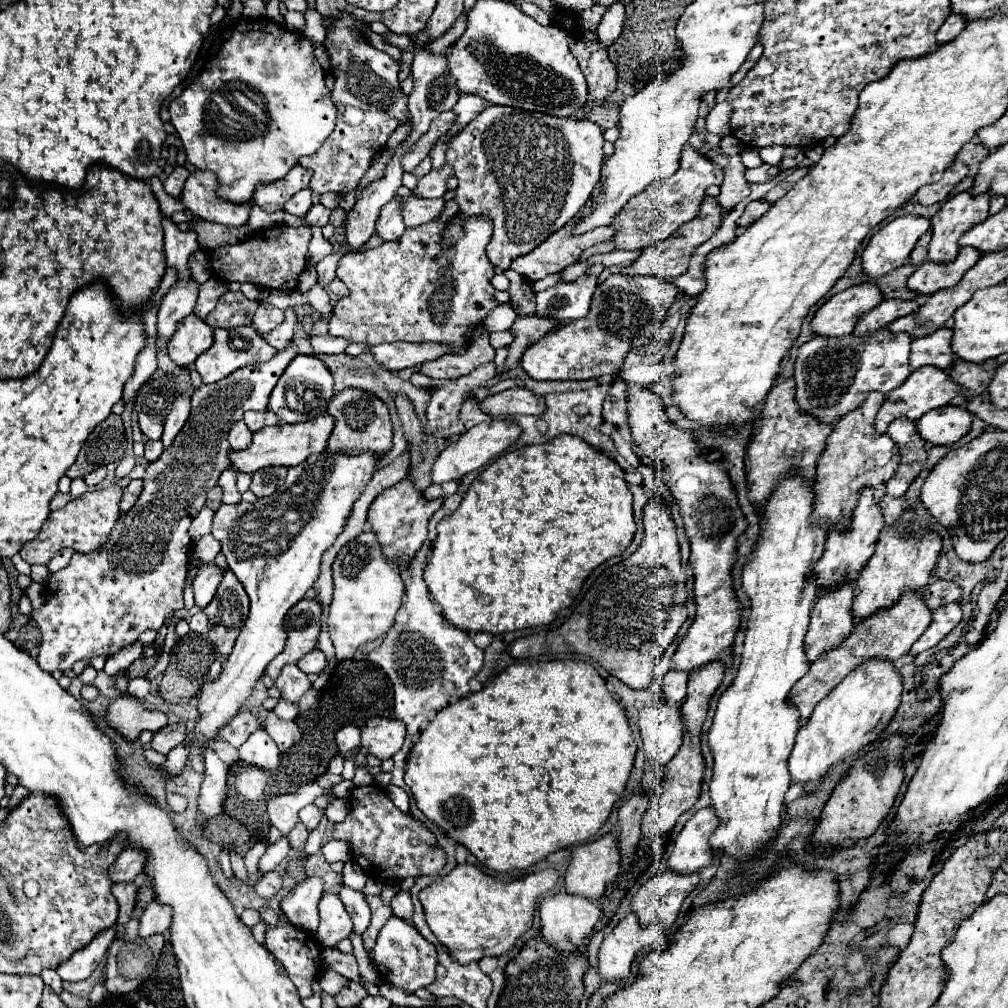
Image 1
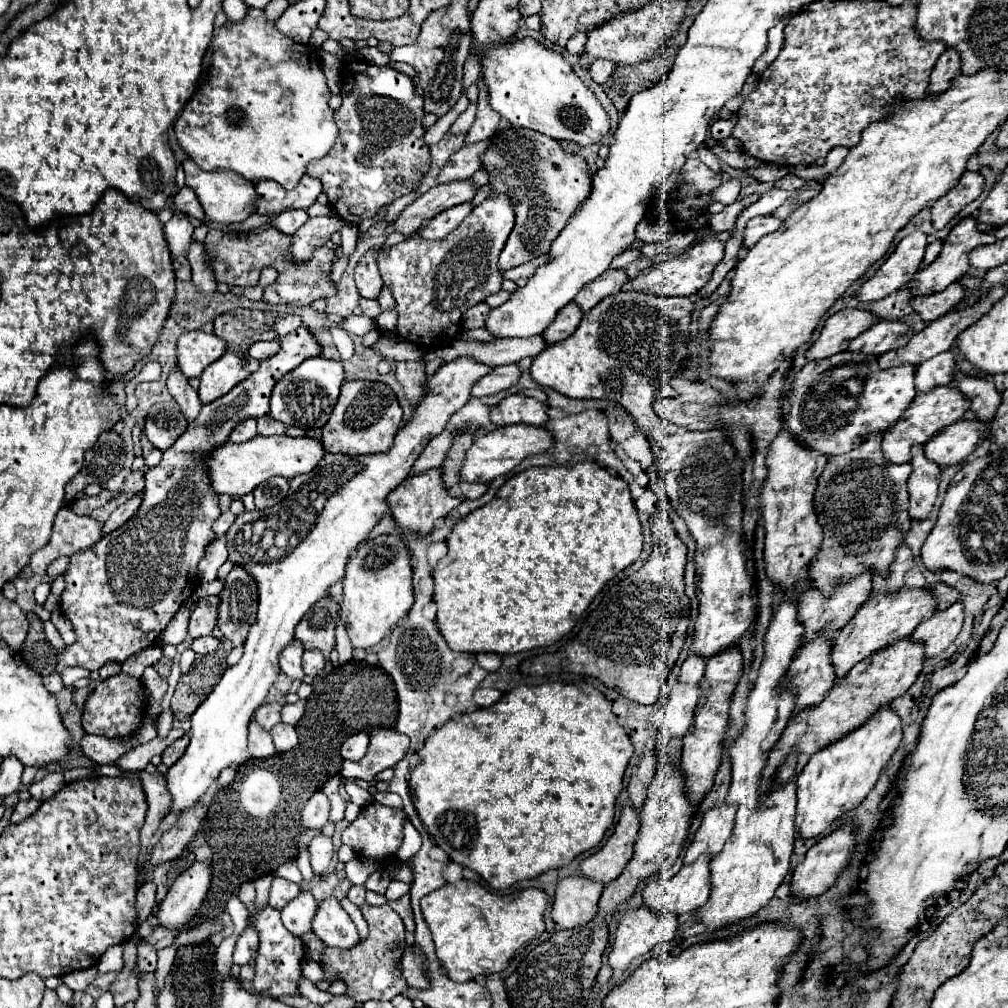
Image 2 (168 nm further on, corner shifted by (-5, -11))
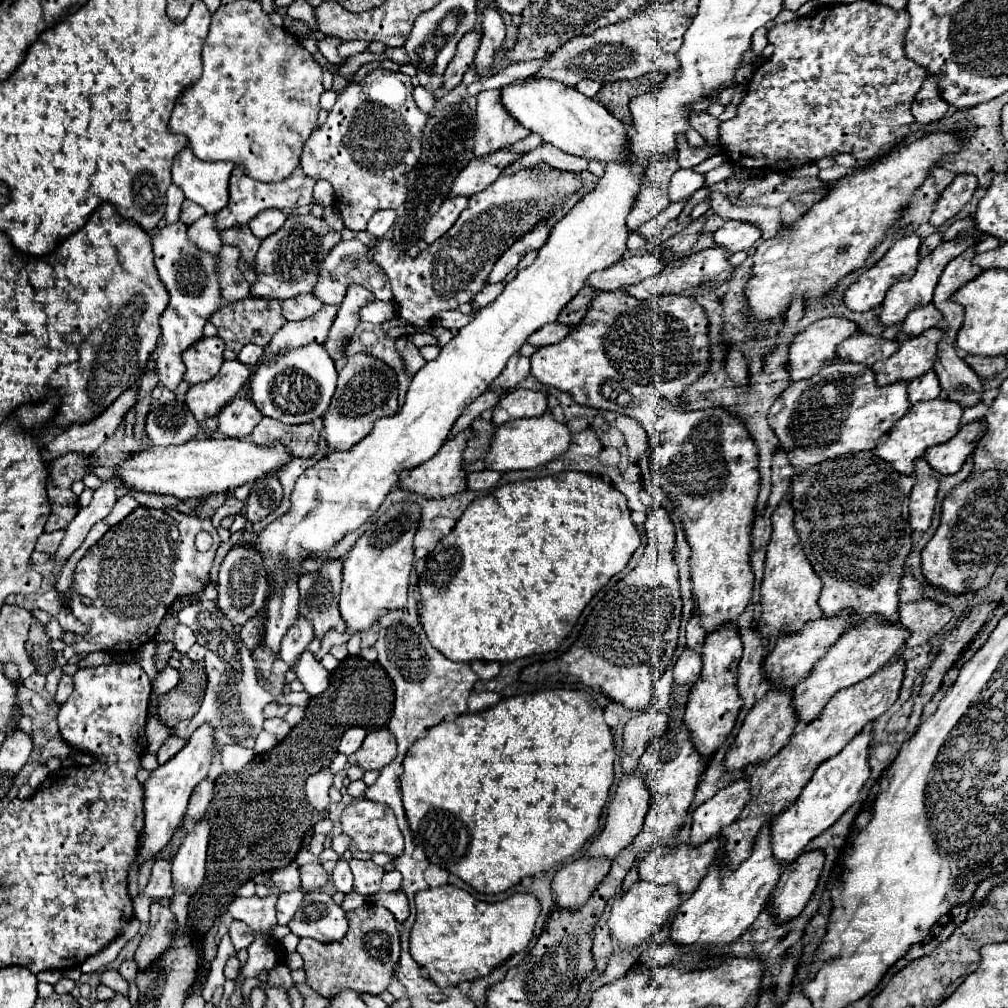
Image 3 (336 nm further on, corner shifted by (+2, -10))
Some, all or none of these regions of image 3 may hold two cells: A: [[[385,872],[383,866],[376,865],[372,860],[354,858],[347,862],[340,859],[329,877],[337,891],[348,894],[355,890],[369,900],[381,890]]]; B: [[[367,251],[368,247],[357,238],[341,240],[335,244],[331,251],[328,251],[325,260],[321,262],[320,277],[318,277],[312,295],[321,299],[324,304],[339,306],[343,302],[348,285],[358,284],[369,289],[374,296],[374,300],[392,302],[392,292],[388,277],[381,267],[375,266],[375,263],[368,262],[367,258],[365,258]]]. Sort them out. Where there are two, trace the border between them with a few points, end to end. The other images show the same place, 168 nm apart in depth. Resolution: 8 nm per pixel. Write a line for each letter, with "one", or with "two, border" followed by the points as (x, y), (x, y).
A: two, border (348, 862), (353, 877), (352, 887), (354, 889)
B: one

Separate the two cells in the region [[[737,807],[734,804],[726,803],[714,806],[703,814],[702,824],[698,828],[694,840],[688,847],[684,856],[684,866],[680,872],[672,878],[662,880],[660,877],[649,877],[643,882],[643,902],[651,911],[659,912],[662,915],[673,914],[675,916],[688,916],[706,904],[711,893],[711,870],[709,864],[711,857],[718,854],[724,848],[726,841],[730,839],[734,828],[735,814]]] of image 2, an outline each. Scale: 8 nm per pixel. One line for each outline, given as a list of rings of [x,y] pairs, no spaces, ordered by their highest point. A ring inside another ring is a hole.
[[[726,803],[714,806],[703,814],[702,824],[684,856],[684,865],[693,863],[700,855],[713,857],[722,851],[734,828],[737,807]]]
[[[700,855],[693,863],[680,868],[680,872],[672,878],[662,880],[660,877],[649,877],[643,882],[643,902],[651,911],[662,915],[673,914],[675,916],[688,916],[706,904],[711,893],[711,870],[709,855]]]

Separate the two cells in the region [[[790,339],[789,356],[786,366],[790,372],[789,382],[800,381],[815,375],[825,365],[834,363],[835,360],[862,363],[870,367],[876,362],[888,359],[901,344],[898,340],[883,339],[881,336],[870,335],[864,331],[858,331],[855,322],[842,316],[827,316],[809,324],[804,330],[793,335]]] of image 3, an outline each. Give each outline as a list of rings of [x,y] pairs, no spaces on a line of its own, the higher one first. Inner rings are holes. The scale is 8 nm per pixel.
[[[827,316],[809,324],[804,330],[793,335],[790,339],[789,356],[786,366],[790,372],[789,382],[800,381],[815,375],[825,365],[834,363],[837,359],[836,348],[843,340],[851,337],[858,331],[855,322],[842,316]]]
[[[857,331],[839,343],[836,348],[837,358],[843,361],[862,363],[870,367],[880,360],[888,359],[899,349],[900,344],[899,339],[891,341],[883,339],[881,336]]]

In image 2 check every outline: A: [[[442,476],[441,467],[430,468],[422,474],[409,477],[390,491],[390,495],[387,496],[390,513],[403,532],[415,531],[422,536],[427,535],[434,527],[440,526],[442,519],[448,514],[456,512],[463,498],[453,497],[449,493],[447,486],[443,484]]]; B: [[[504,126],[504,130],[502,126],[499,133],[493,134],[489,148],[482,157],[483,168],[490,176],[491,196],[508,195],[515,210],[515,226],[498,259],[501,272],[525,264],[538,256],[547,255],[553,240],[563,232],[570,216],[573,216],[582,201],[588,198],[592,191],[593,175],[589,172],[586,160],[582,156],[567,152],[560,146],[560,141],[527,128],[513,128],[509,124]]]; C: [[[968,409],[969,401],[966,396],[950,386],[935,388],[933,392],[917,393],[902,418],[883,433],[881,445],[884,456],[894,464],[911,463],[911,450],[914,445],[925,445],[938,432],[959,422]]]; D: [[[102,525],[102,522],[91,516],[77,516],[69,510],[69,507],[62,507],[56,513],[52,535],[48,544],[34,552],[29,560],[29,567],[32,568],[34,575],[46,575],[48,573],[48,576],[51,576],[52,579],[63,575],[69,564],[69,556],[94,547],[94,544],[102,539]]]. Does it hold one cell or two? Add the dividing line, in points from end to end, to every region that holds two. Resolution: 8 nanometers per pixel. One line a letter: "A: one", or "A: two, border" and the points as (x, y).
A: one
B: one
C: one
D: two, border (68, 557), (59, 556), (55, 558), (46, 567), (47, 572)

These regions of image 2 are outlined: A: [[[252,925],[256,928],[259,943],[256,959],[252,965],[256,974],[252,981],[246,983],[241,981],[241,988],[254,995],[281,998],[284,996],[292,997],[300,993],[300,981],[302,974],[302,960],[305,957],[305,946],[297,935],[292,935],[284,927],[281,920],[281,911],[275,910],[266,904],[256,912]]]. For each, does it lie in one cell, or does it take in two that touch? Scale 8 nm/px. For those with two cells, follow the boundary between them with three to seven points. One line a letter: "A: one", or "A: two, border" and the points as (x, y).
A: one

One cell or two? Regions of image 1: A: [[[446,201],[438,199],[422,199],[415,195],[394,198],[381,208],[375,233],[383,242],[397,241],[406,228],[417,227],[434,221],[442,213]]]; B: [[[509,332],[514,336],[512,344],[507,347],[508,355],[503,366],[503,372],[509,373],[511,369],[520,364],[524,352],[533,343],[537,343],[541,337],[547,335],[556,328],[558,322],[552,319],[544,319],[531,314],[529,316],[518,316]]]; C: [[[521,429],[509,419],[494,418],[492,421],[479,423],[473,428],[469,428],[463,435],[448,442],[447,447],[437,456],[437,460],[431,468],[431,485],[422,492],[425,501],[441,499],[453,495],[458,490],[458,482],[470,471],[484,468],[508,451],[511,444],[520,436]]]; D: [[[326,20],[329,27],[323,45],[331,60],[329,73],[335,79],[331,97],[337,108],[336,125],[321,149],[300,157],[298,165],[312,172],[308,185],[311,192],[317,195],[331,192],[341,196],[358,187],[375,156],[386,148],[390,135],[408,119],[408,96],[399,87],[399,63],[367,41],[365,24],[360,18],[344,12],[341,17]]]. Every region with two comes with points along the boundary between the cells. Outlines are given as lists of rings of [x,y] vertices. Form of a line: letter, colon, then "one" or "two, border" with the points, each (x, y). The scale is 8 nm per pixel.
A: two, border (399, 199), (401, 203), (401, 216), (406, 227)
B: one
C: two, border (458, 481), (449, 480), (440, 484), (431, 484)
D: one

